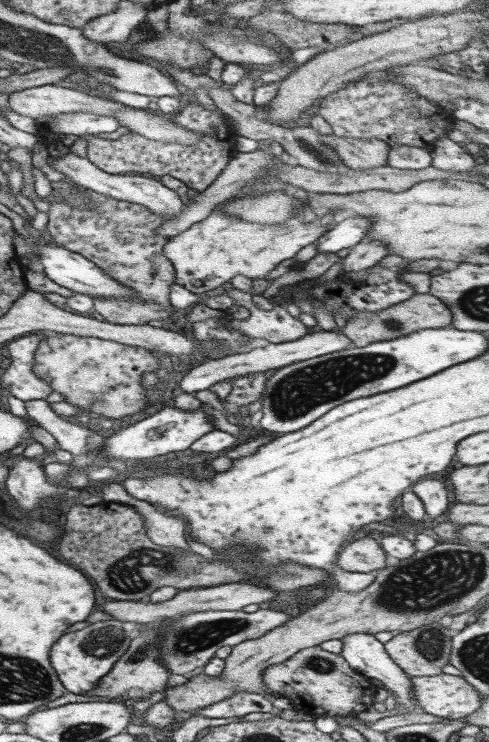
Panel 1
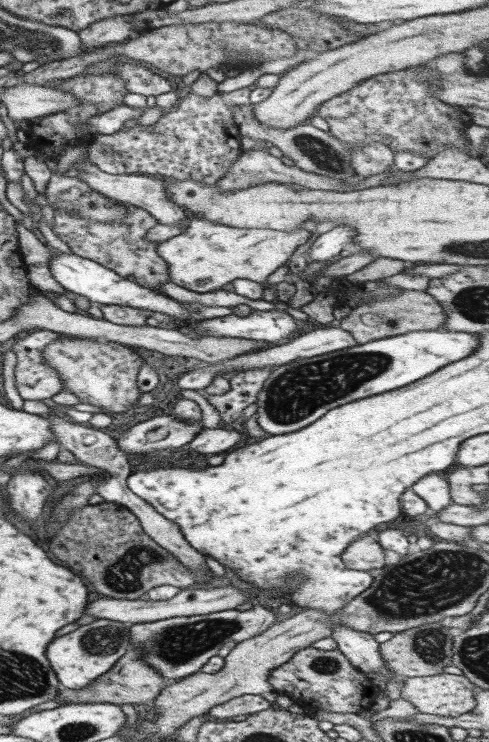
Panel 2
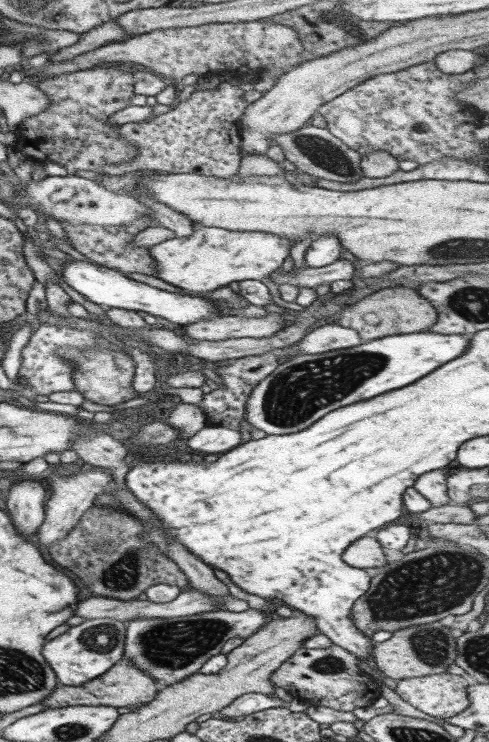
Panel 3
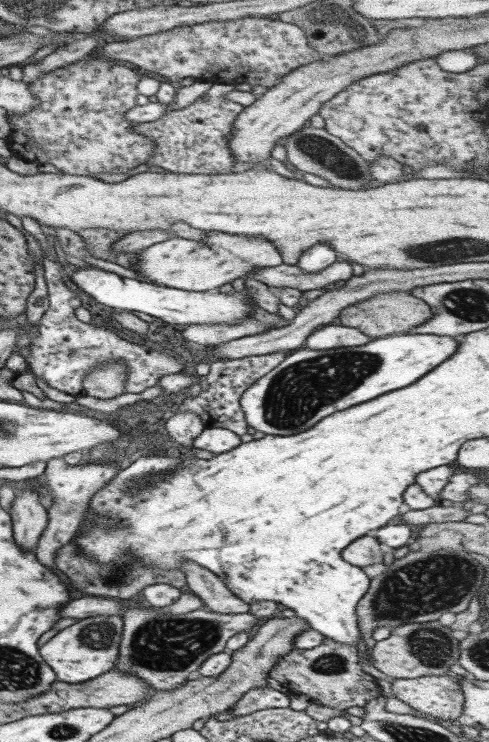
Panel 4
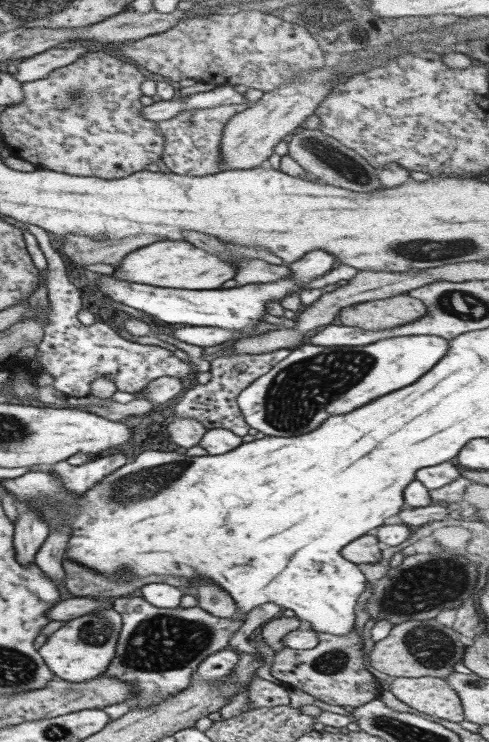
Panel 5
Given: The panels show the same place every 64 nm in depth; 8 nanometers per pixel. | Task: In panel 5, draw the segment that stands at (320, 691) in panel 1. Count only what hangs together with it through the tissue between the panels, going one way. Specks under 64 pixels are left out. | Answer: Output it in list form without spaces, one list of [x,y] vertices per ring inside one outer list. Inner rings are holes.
[[[355,628],[346,636],[337,637],[331,634],[316,632],[318,644],[309,650],[283,648],[273,656],[269,673],[285,686],[299,689],[315,700],[339,707],[362,706],[379,697],[381,689],[376,678],[365,670],[361,663],[362,641]]]

